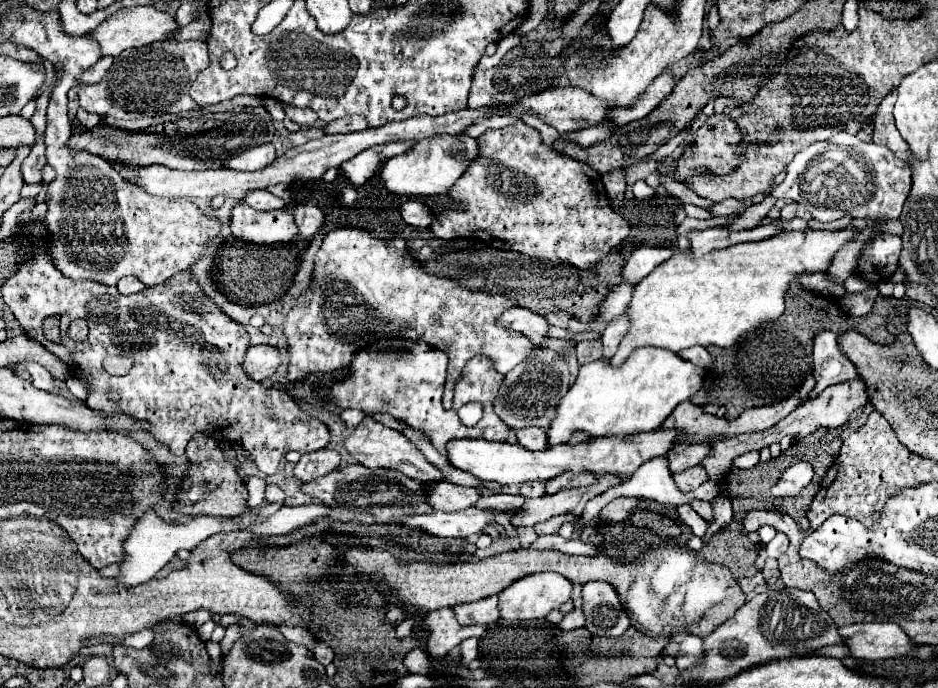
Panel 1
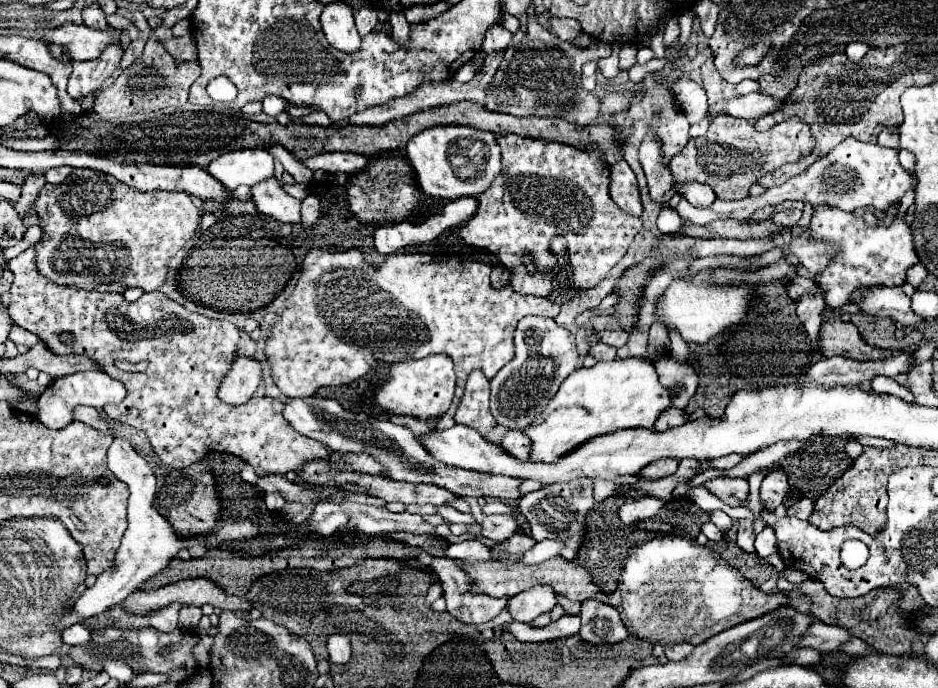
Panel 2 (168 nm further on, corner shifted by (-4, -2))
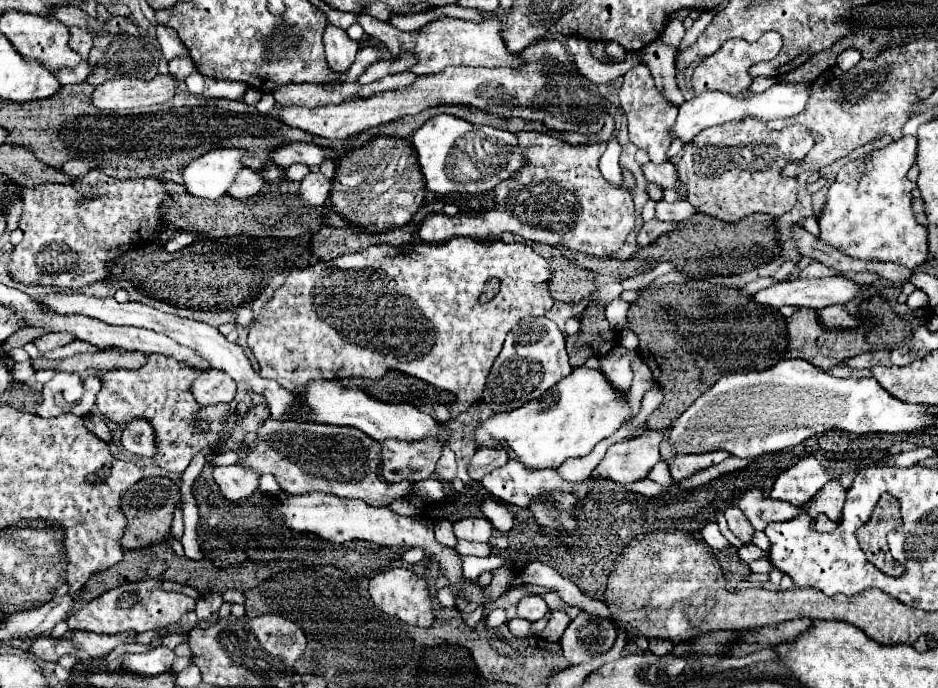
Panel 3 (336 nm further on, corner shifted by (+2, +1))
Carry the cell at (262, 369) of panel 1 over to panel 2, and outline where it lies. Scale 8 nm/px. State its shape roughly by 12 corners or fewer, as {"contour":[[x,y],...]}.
{"contour":[[240,357],[224,375],[218,399],[244,405],[260,383],[260,363]]}

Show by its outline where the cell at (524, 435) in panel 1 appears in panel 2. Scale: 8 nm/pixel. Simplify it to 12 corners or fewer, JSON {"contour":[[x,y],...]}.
{"contour":[[508,431],[500,447],[508,455],[526,461],[530,455],[522,431]]}

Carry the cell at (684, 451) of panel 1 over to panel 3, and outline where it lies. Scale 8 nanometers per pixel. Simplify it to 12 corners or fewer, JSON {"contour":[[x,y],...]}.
{"contour":[[648,429],[606,452],[594,474],[620,484],[648,478],[666,430]]}

